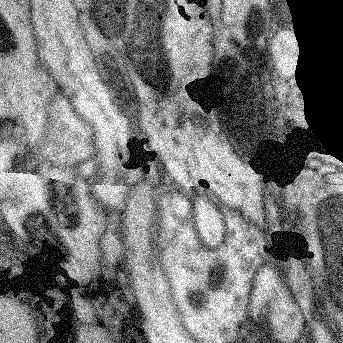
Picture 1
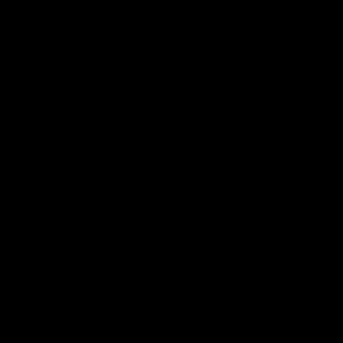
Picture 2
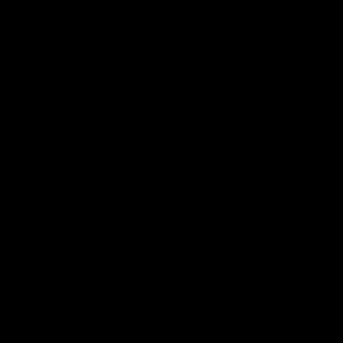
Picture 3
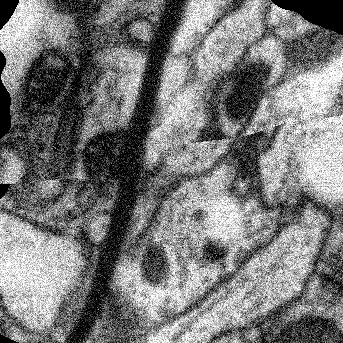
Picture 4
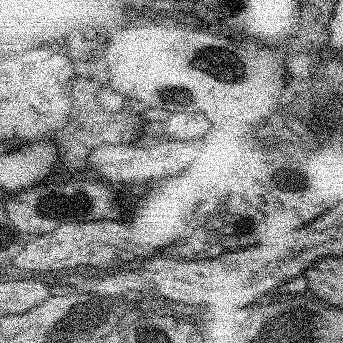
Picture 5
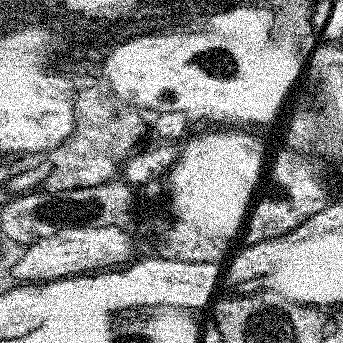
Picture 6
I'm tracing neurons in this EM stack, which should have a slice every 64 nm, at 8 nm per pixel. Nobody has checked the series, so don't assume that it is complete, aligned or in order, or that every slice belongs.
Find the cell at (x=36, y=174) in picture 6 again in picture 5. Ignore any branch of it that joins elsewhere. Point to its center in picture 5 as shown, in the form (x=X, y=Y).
(x=38, y=161)

